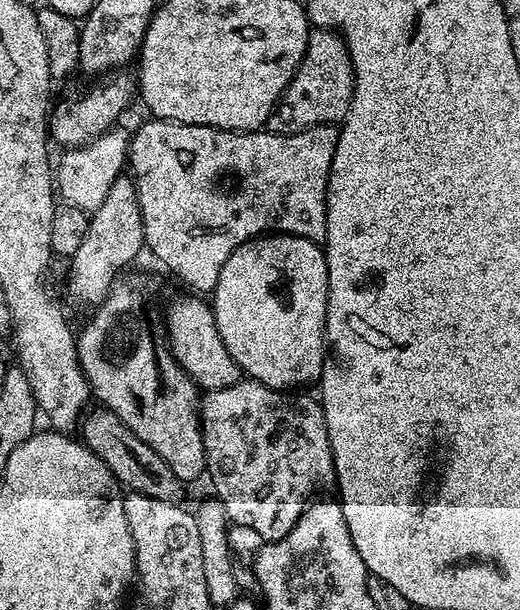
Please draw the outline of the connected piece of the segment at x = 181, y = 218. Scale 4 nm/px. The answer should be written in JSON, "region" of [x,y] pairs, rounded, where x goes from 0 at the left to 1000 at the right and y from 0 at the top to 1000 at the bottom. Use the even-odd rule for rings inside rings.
{"region":[[[292,193],[283,198],[263,210],[262,220],[258,213],[252,221],[242,267],[262,302],[262,320],[277,369],[277,402],[287,418],[292,415],[335,454],[348,456],[369,474],[363,477],[385,485],[406,484],[410,472],[419,466],[419,446],[427,446],[427,433],[435,433],[435,426],[442,426],[442,420],[465,398],[479,397],[483,390],[502,389],[510,379],[571,384],[575,390],[587,390],[610,400],[625,395],[631,290],[635,289],[635,269],[642,262],[642,243],[650,236],[654,221],[654,215],[644,205],[598,207],[592,213],[571,220],[517,220],[508,210],[483,216],[448,216],[417,213],[412,207],[360,207],[348,200],[321,200],[315,193]]]}

